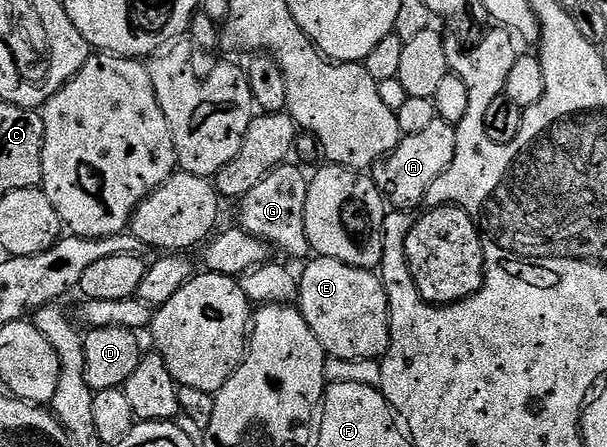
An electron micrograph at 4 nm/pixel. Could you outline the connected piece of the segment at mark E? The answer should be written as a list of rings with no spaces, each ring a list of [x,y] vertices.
[[[315,256],[305,265],[306,270],[300,273],[296,305],[327,354],[340,359],[373,361],[385,357],[390,346],[390,308],[381,276],[327,257]]]

